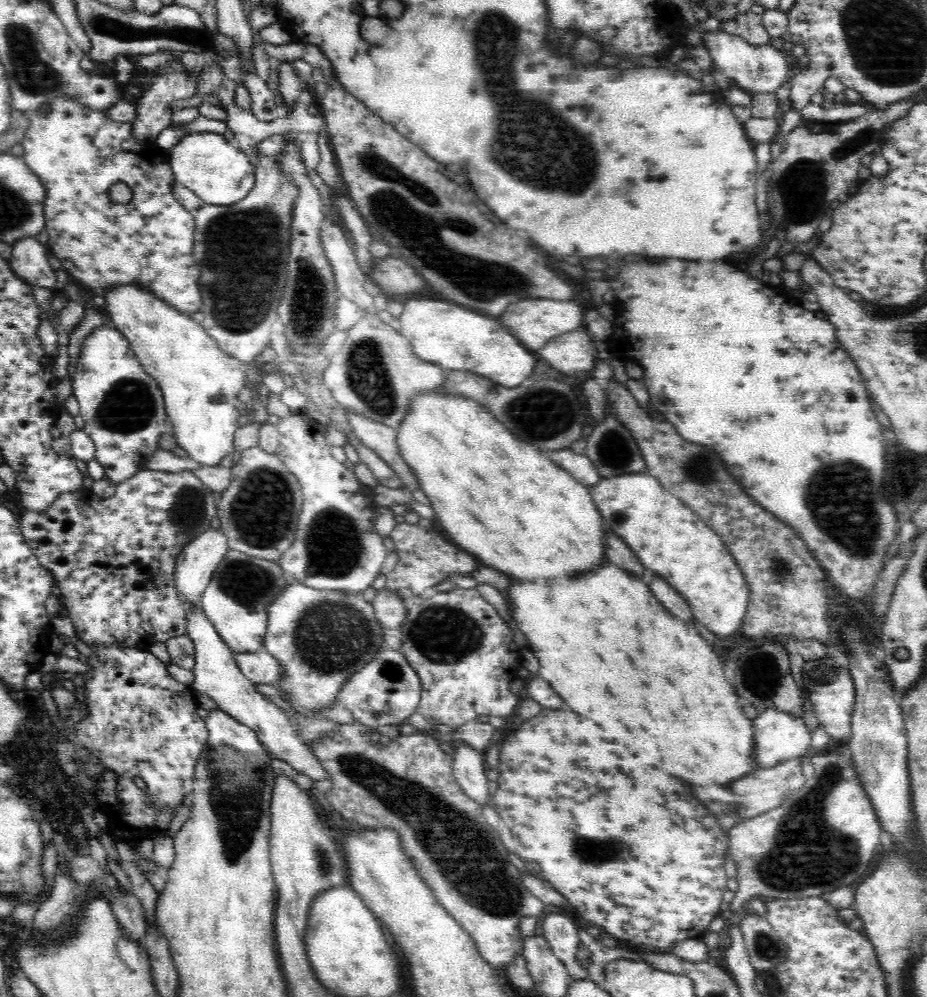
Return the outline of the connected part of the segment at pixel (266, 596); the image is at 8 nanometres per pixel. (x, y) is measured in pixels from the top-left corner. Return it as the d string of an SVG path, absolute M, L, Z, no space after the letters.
M228 550L201 594L200 607L233 653L256 652L263 648L268 608L291 581L294 578L284 574L279 561L256 558L239 550Z

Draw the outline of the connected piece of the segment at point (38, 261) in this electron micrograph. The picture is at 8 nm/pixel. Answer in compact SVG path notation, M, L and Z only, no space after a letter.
M20 238L12 245L12 255L8 259L10 268L16 276L31 287L38 286L54 290L59 285L55 271L48 263L48 249L35 238Z

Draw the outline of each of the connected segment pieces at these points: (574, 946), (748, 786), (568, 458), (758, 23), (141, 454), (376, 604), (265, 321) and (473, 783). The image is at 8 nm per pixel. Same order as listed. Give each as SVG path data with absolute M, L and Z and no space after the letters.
M550 914L550 916L544 916L541 927L543 938L548 942L552 953L569 970L571 979L588 980L588 971L576 959L581 941L574 920L564 914Z
M799 757L791 758L770 768L760 768L747 777L740 778L738 782L730 782L728 785L694 786L692 792L700 794L700 802L707 807L720 822L724 830L730 830L736 823L772 810L772 807L780 806L781 802L788 800L795 792L804 786L807 781L802 773L802 763Z
M570 448L550 451L548 458L550 458L563 470L570 472L576 479L583 482L586 486L592 487L602 480L602 475L596 469L590 458L583 454L576 454Z
M750 10L736 18L721 21L719 30L739 36L744 42L756 46L770 43L771 40L766 27L762 25L762 15Z
M106 323L85 338L76 362L72 380L73 396L80 404L79 415L85 421L85 432L95 444L95 460L104 467L104 478L115 485L145 471L142 464L160 447L158 440L163 434L173 434L172 421L165 410L162 391L158 383L150 376L138 362L135 351L127 338L110 323Z
M384 588L377 591L371 603L383 627L400 629L407 613L400 596Z
M256 152L254 162L255 185L250 194L231 205L204 204L193 214L196 218L194 234L195 250L192 252L196 262L204 262L204 282L200 282L200 296L204 308L201 325L220 350L247 364L258 363L266 357L269 350L272 314L278 308L281 294L286 282L287 262L290 257L292 210L295 210L297 198L300 198L299 186L288 178L280 169L279 158L275 155L264 156Z
M459 744L456 745L452 758L454 759L452 774L455 776L456 782L472 800L481 805L487 804L491 798L484 752L474 750L468 745Z

